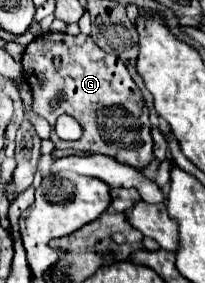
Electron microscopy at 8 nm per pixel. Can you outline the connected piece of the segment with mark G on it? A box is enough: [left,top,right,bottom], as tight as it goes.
[23,32,153,172]

